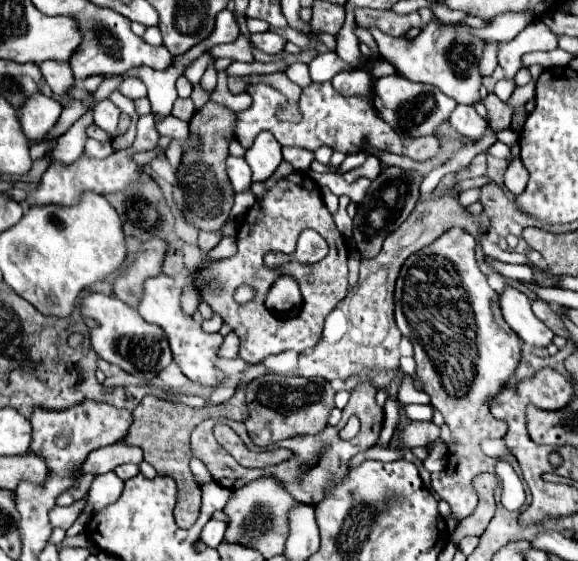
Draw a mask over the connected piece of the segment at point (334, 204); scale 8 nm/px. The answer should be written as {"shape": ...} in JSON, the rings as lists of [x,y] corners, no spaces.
{"shape":[[[322,187],[321,192],[324,203],[326,204],[329,212],[331,214],[335,214],[338,211],[339,198],[335,194],[333,194],[327,187]]]}

